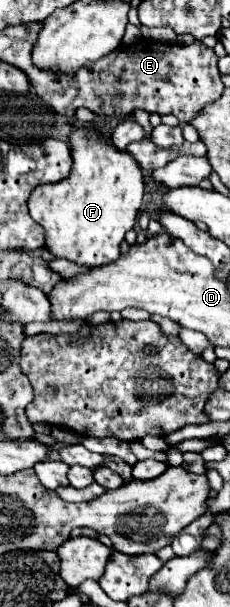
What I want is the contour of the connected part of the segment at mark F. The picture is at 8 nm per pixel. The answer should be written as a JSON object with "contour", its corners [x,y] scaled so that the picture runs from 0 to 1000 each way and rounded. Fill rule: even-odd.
{"contour":[[[396,214],[309,217],[317,280],[248,303],[143,313],[126,353],[196,379],[196,405],[239,425],[309,428],[343,438],[413,442],[422,428],[509,425],[517,402],[587,372],[622,333],[622,287],[587,260],[474,241],[465,227]]]}

